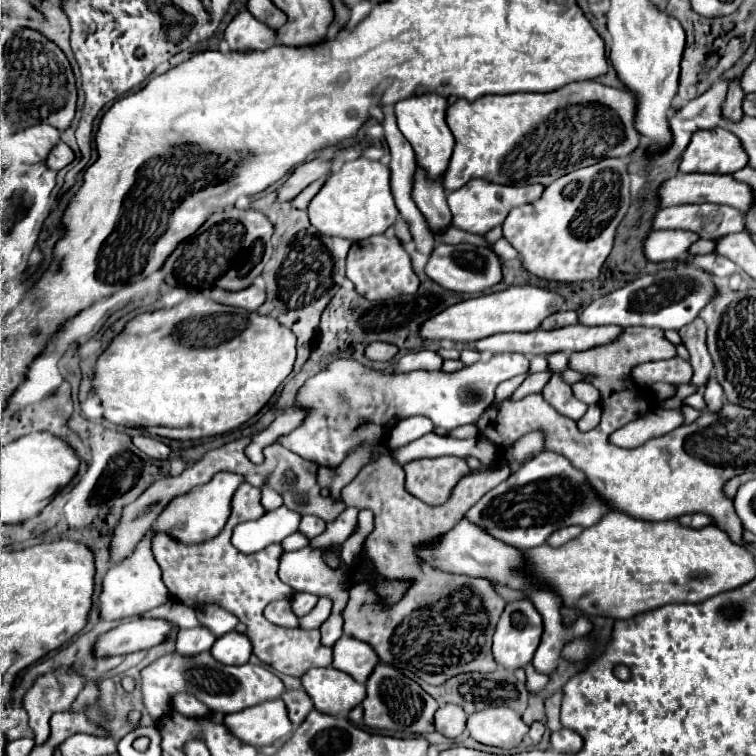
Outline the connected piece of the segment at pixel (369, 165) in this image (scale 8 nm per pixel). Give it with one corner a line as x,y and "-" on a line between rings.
367,158
345,162
339,170
327,176
321,190
309,202
307,214
311,224
325,236
361,240
383,234
399,214
389,188
389,168

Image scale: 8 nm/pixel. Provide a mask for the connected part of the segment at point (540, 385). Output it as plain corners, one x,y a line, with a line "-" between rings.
539,372
539,374
529,376
529,378
515,390
515,394
511,396
511,400
521,400
521,398
533,394
533,392
541,392
541,390
547,386
549,380
551,380
551,372

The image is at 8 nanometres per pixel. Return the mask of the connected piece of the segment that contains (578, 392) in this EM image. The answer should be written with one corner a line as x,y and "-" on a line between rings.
591,382
573,384
573,393
576,398
585,402
585,404
598,404
600,402
600,393

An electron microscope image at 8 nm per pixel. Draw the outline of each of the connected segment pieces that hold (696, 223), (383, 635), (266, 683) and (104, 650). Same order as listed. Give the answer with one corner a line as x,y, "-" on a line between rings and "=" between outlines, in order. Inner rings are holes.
685,204
663,208
653,216
653,230
691,230
699,238
719,240
727,234
743,232
743,214
731,206
=
391,450
363,466
361,472
347,486
343,486
341,498
347,502
347,506
357,506
361,510
369,508
375,514
375,528
363,544
363,550
365,554
369,554
373,568
365,569
364,572
382,574
388,580
413,579
413,586
403,596
405,600
397,604
397,614
393,614
393,610
389,608
381,610
377,598
373,596
365,600
365,592
369,592
369,586
353,586
349,592
349,602
343,610
345,634
371,644
383,658
383,662
397,666
399,670
409,670
421,680
435,686
443,684
445,680
449,680
449,676
455,674
497,670
499,664
493,660
491,654
491,638
505,608
505,600
495,592
489,580
449,574
433,568
421,556
417,556
417,548
425,544
435,544
439,536
443,536
463,520
465,512
473,504
477,504
477,500
485,492
495,488
507,476
507,466
497,464
497,468
493,466
485,472
473,472
467,462
457,456
419,458
407,462
401,468
395,462
-
411,598
421,602
411,602
=
205,652
193,658
185,658
179,654
169,654
159,658
141,672
141,690
143,690
145,708
149,710
153,720
159,720
161,716
169,714
171,698
175,692
191,692
201,702
205,702
211,708
211,712
231,714
235,710
243,710
265,700
279,698
285,692
285,684
271,670
263,666
255,666
255,664
225,666
217,662
209,652
=
163,618
131,620
131,622
125,622
121,626
109,630
107,634
103,634
97,640
95,650
97,650
97,654
109,654
109,656
149,650
149,648
165,642
175,628
177,626
173,622
163,620

